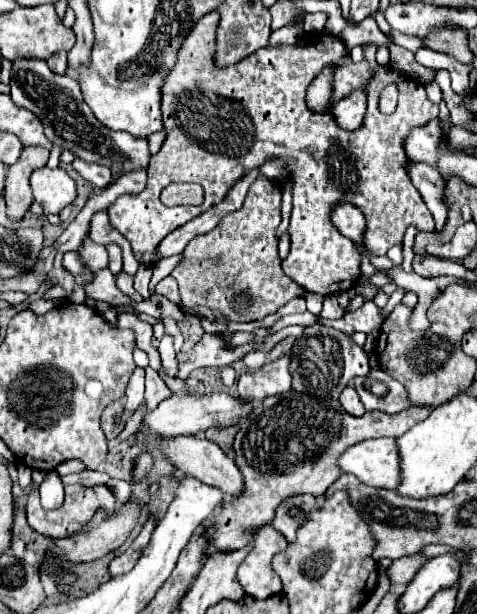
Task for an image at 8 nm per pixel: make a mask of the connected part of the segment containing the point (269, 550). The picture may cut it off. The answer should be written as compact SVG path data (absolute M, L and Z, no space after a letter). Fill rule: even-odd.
M262 526L256 532L254 548L238 568L238 580L246 594L254 598L268 598L282 590L278 574L272 570L272 558L288 548L288 540L272 526Z

